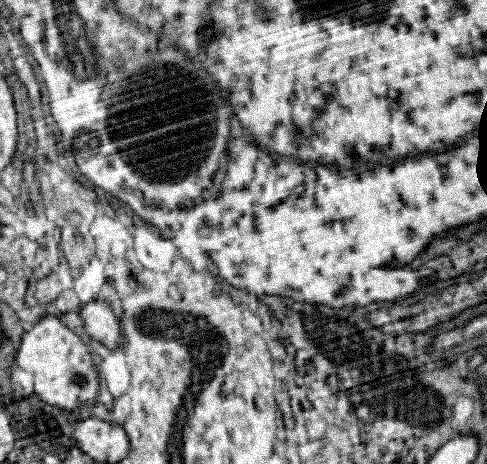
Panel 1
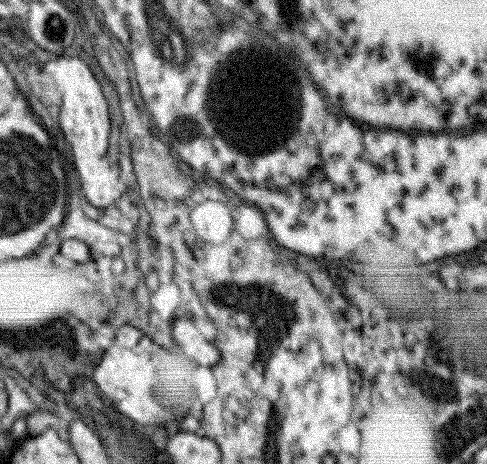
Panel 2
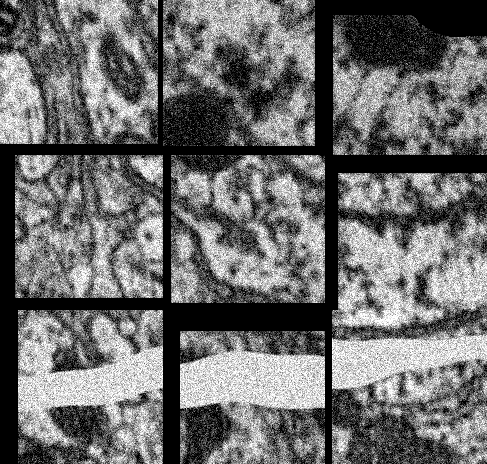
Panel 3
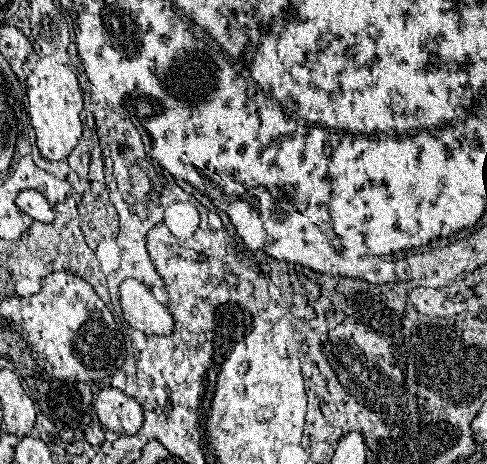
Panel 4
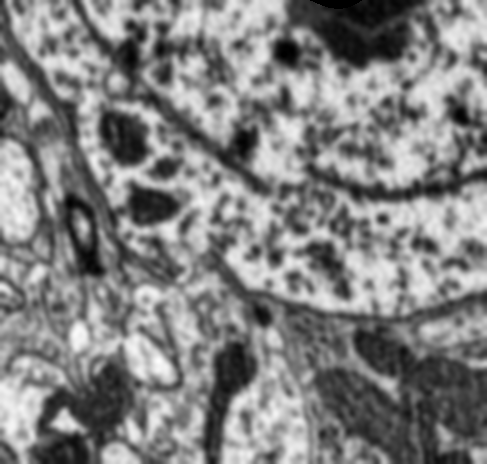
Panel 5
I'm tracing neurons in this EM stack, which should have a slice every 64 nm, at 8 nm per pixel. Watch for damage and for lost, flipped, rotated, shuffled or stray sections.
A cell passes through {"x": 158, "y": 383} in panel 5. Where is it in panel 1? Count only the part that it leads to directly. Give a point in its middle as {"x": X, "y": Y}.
{"x": 100, "y": 323}

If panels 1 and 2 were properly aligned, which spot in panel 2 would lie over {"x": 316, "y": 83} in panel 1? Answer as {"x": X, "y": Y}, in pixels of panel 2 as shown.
{"x": 403, "y": 48}

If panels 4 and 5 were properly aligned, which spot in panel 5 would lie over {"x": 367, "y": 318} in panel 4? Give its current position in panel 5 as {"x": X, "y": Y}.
{"x": 367, "y": 354}

